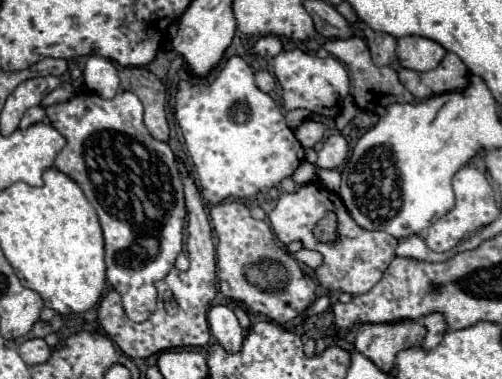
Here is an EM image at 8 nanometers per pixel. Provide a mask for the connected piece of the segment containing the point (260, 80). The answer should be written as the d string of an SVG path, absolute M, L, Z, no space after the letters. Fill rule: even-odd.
M262 70L262 72L256 74L256 86L258 86L260 90L264 90L264 92L270 92L270 90L274 90L276 80L274 80L274 76L272 76L270 72Z

